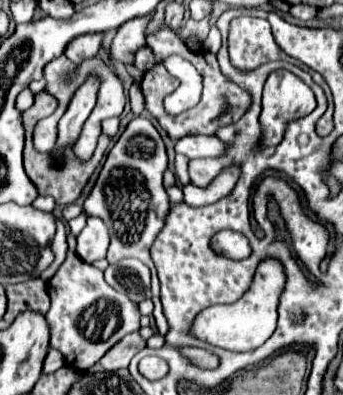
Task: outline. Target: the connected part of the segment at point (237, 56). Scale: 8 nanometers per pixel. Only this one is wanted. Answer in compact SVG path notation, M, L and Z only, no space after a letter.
M238 17L230 23L230 61L238 69L256 69L268 61L288 61L299 67L300 62L278 49L266 19Z

